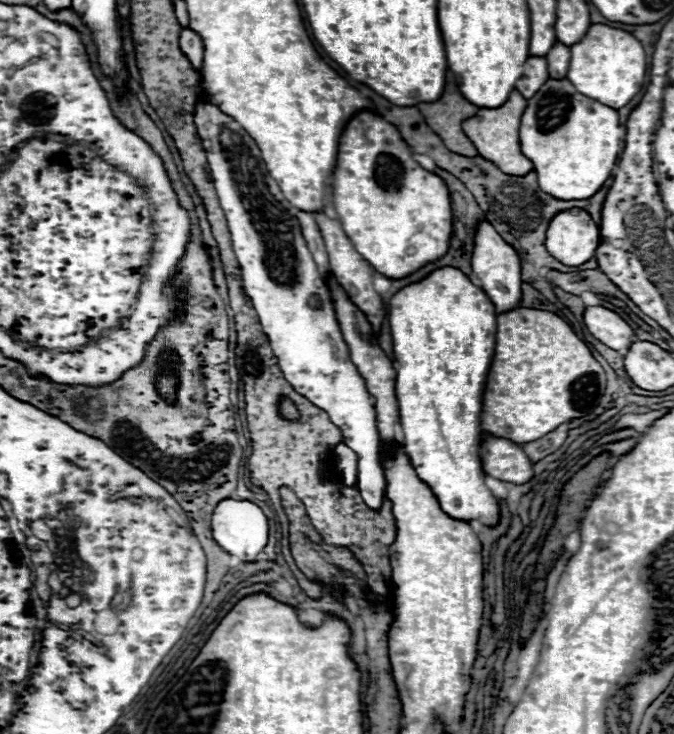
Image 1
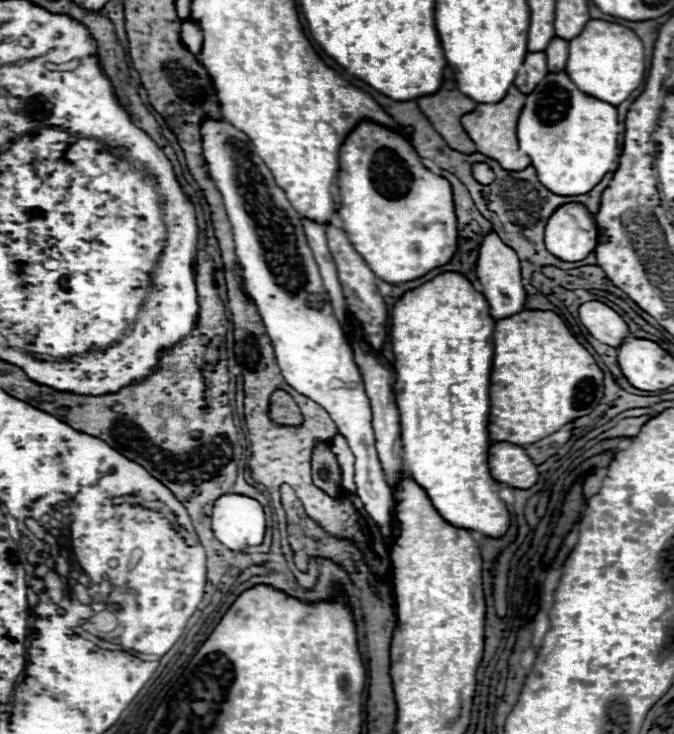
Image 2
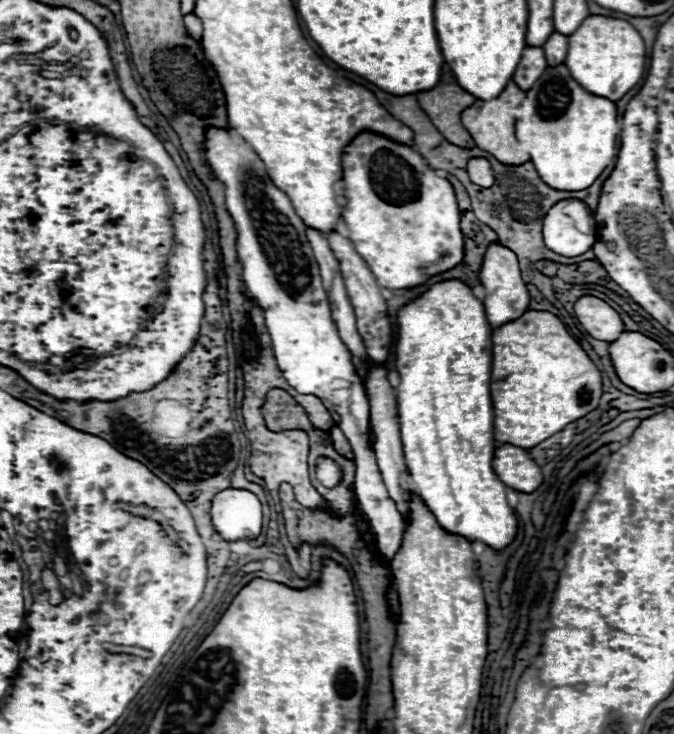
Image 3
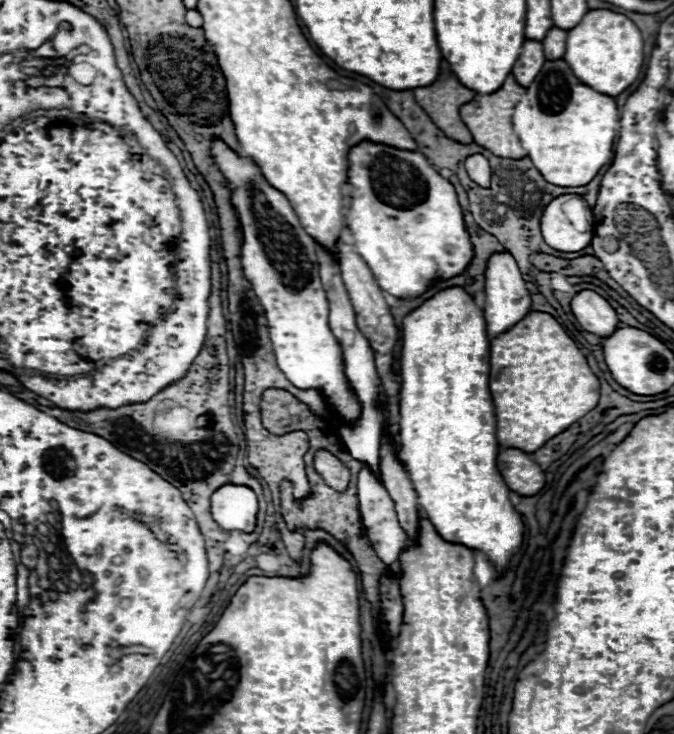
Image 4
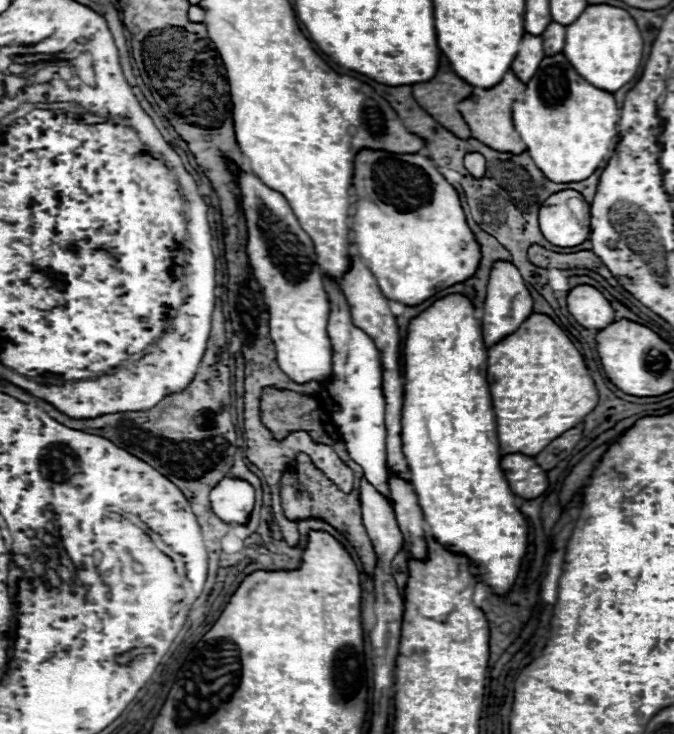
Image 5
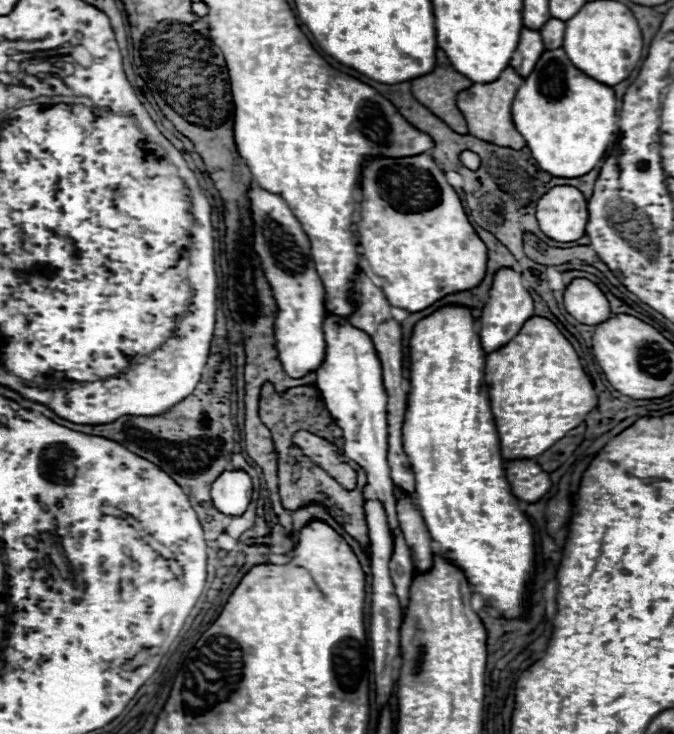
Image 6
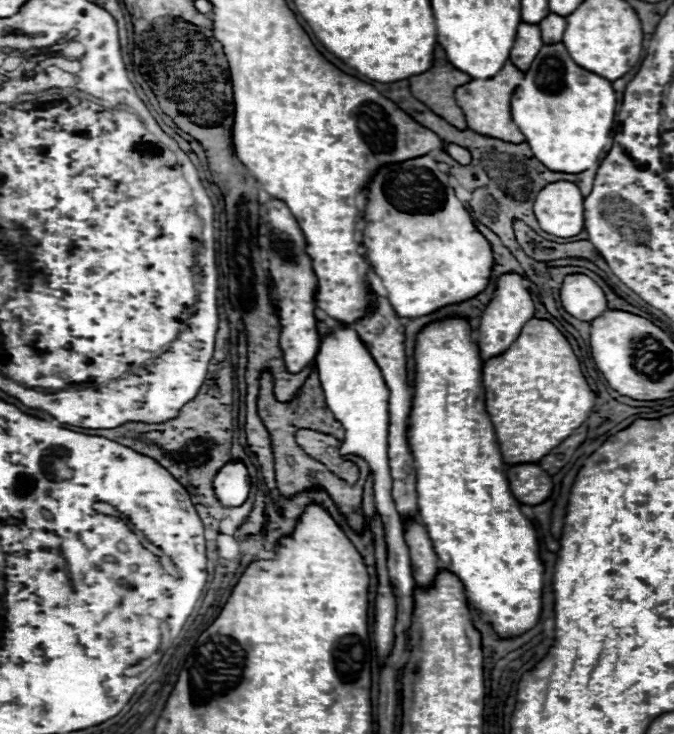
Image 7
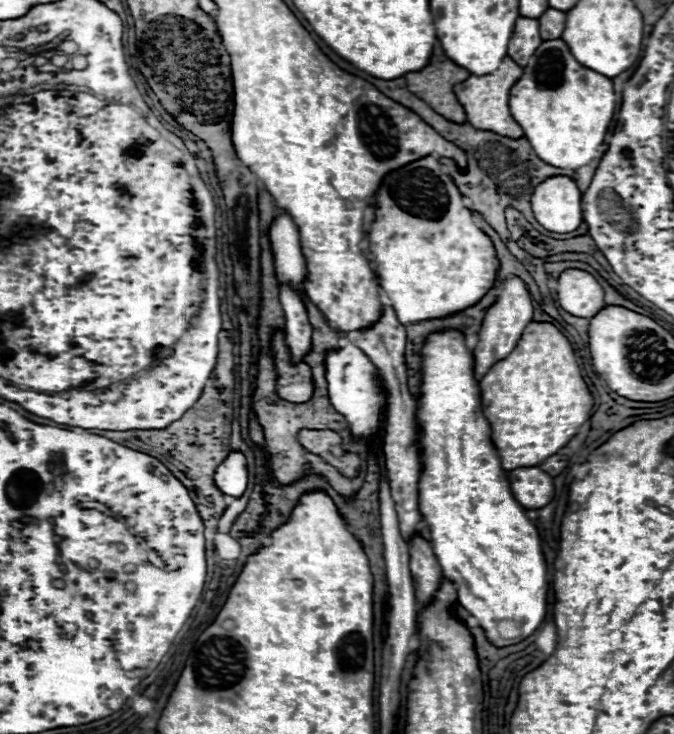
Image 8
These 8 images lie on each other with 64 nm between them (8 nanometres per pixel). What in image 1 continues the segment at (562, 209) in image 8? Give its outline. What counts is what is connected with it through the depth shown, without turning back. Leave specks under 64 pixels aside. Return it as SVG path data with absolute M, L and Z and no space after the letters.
M564 210L558 212L554 220L550 220L550 226L546 230L546 248L558 262L564 262L566 266L578 266L594 256L600 242L600 230L596 224L588 226L588 220L590 216L584 210L580 214L572 214L570 210Z

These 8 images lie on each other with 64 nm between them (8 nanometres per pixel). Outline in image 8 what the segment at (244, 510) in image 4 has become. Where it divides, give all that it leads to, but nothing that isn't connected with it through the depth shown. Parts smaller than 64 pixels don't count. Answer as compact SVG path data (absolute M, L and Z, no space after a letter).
M230 452L228 458L216 468L214 474L216 486L230 496L240 496L246 490L248 484L248 470L246 470L246 458L242 452Z

